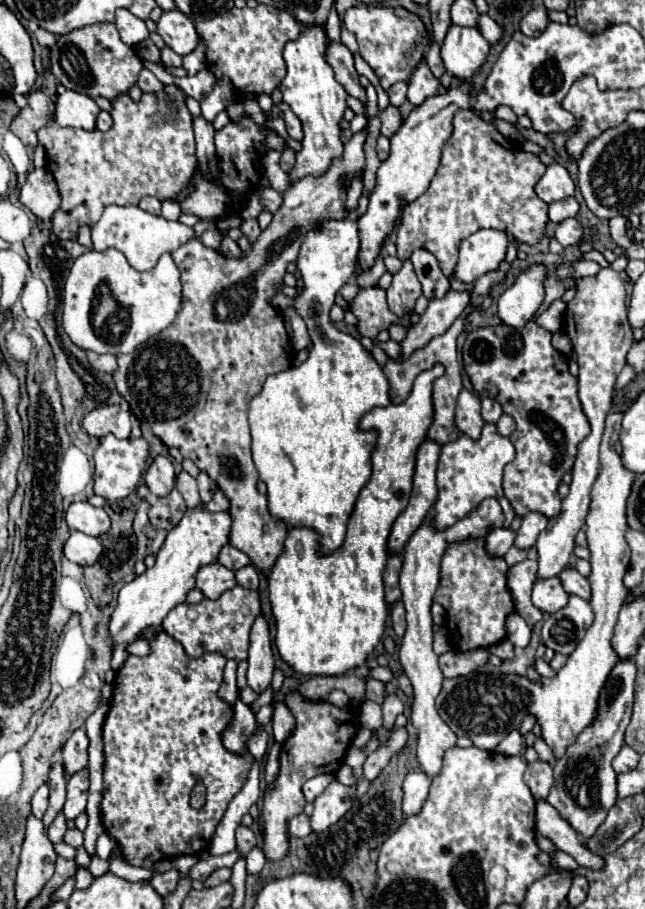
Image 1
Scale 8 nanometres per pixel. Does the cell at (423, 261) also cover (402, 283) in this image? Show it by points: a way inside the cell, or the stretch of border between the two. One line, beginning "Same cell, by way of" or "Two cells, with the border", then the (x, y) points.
Two cells, with the border (410, 258), (410, 261), (413, 263), (414, 271), (418, 276), (418, 281), (420, 281), (421, 283), (423, 294)

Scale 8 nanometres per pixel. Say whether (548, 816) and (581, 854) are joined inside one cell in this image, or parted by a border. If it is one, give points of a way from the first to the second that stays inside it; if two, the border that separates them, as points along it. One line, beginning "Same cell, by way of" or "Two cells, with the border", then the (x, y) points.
Same cell, by way of (568, 832)

